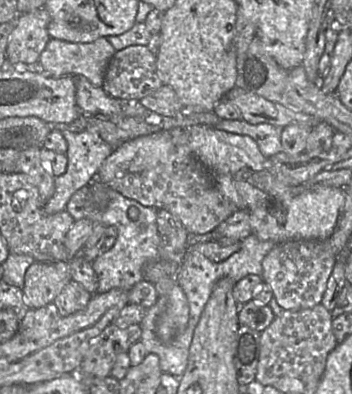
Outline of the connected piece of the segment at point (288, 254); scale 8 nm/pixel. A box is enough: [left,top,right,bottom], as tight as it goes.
[262,240,336,311]

